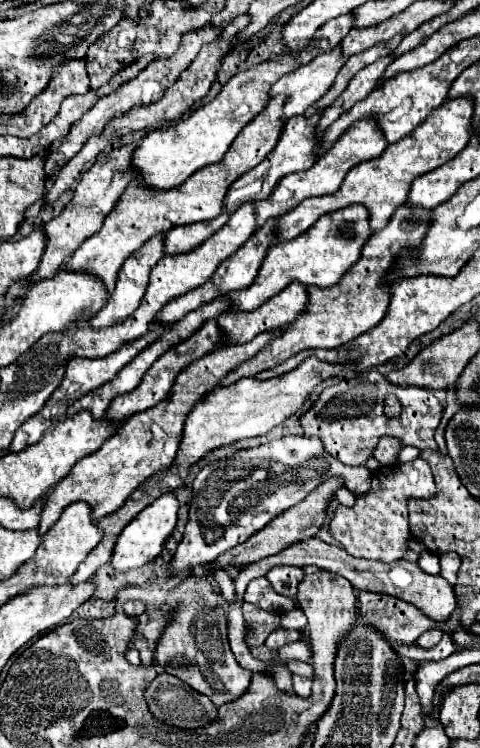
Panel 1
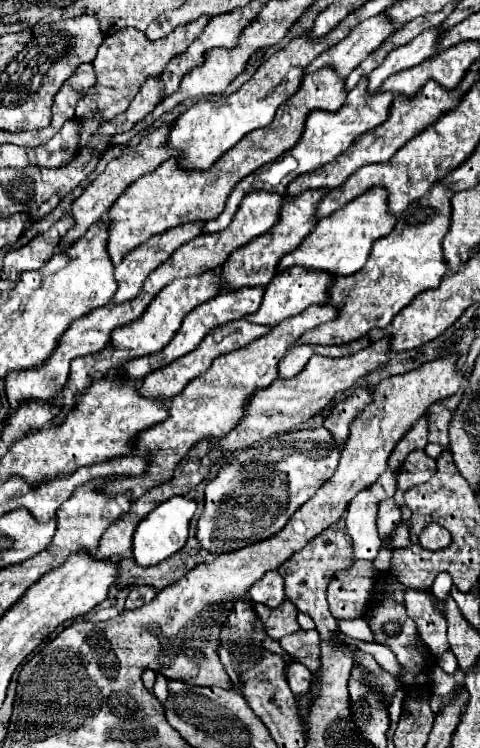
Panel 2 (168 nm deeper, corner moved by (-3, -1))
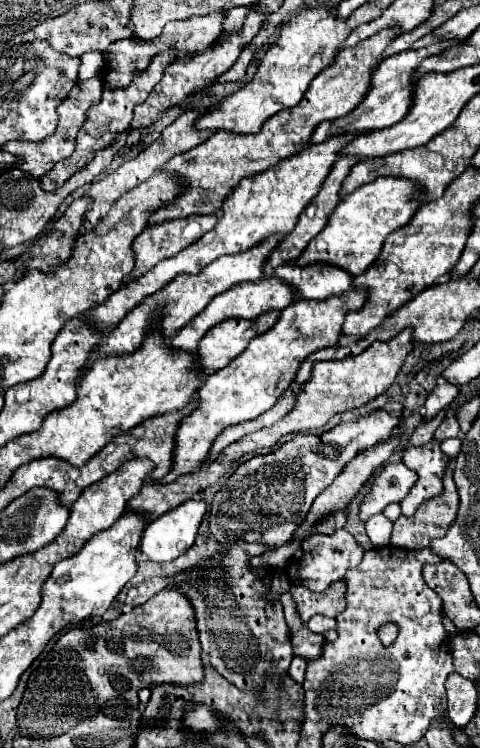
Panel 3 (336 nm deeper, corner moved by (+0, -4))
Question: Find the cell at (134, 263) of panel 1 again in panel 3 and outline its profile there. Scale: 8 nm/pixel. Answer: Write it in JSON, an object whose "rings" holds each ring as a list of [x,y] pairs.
{"rings":[[[191,216],[189,220],[171,220],[169,224],[159,224],[157,228],[145,228],[135,242],[135,266],[141,274],[149,272],[157,262],[175,256],[189,244],[197,242],[205,232],[213,230],[217,216]]]}

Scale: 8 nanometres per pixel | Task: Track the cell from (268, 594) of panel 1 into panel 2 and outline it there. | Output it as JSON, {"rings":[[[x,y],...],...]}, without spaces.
{"rings":[[[268,571],[256,585],[248,589],[254,603],[264,603],[268,607],[278,607],[284,601],[284,579],[278,571]]]}

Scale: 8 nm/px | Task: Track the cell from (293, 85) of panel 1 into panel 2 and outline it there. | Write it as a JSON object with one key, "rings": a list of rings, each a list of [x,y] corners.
{"rings":[[[384,13],[370,17],[356,25],[346,39],[332,45],[332,49],[324,51],[306,71],[316,71],[320,67],[332,65],[342,77],[346,77],[352,69],[356,69],[374,49],[380,47],[392,33],[396,33],[396,25],[388,25],[388,17]]]}

